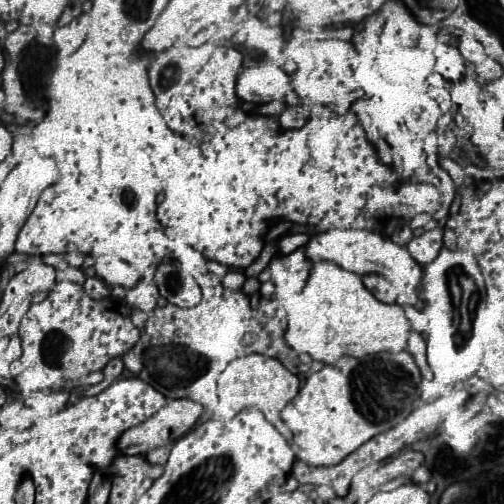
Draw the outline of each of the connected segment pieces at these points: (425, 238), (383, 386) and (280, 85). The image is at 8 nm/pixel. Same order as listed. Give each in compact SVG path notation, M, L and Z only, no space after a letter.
M433 228L433 230L427 230L421 236L413 238L407 244L407 250L409 250L411 258L415 258L415 262L419 262L421 266L425 266L431 260L435 260L439 250L441 250L441 246L443 246L441 236L443 236L443 230L441 228Z
M403 350L397 354L379 352L363 358L343 356L335 364L325 366L319 372L313 372L299 394L283 408L281 420L291 428L293 432L293 444L297 446L297 460L307 462L309 466L335 466L341 460L345 460L351 452L355 452L359 446L369 442L373 436L391 430L401 420L405 420L411 410L419 406L421 398L421 372L413 360L413 356Z
M275 64L243 68L235 82L235 94L241 102L267 104L283 100L289 88L289 76Z

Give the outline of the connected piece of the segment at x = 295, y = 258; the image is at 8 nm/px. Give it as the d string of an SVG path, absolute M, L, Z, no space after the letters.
M303 250L289 256L277 256L271 260L271 280L275 282L275 296L283 298L291 292L299 292L307 280L311 262L305 258Z

